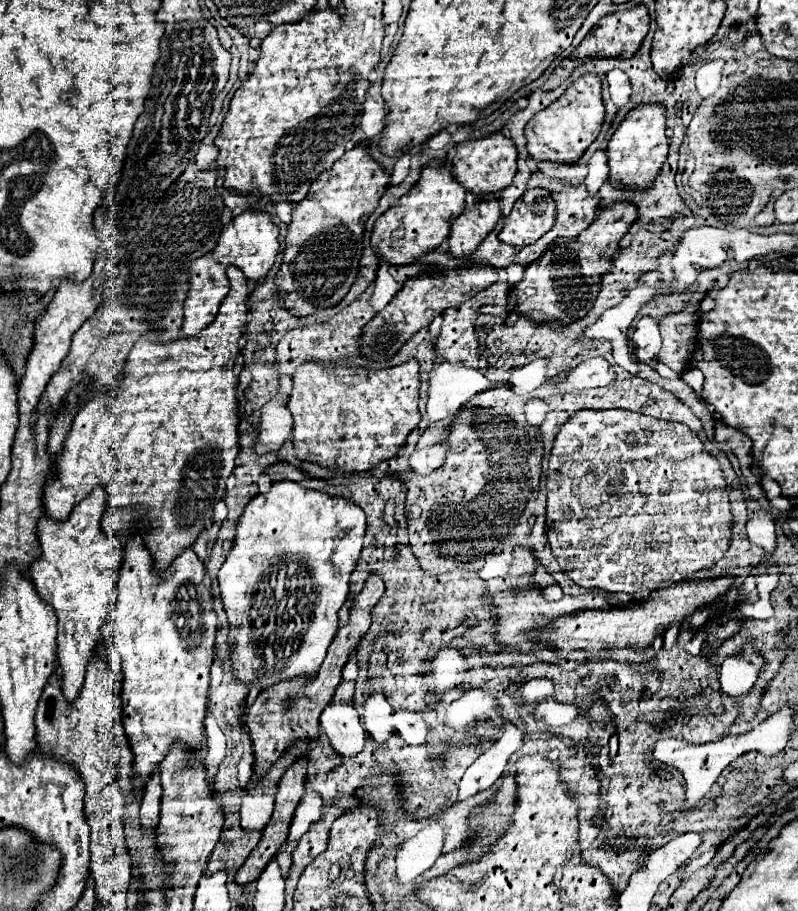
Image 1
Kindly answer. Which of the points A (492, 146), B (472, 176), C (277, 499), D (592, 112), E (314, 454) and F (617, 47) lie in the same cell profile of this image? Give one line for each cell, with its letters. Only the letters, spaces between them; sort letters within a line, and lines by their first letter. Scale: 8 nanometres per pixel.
A B
C
D
E
F

